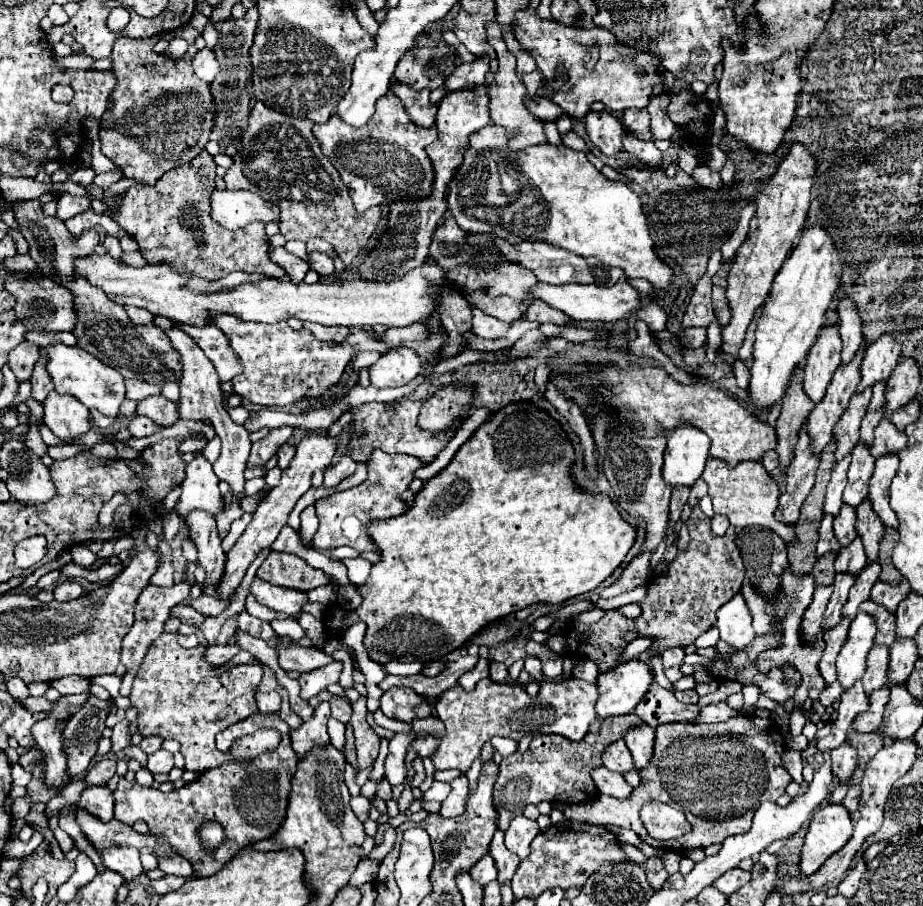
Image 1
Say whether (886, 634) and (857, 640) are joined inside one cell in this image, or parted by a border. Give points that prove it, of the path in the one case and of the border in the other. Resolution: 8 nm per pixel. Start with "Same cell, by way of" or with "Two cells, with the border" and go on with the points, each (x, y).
Two cells, with the border (858, 611), (864, 612), (865, 614), (870, 614), (875, 619), (875, 624), (877, 625), (875, 645)

